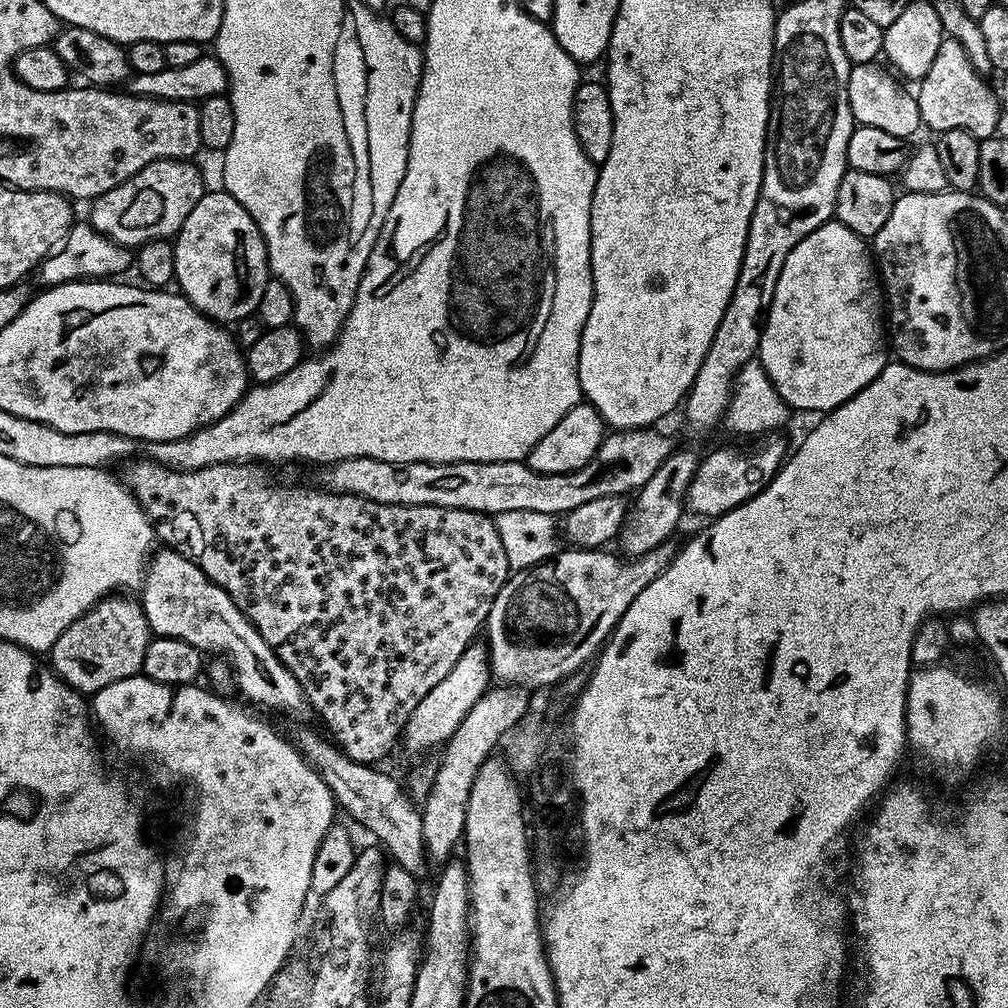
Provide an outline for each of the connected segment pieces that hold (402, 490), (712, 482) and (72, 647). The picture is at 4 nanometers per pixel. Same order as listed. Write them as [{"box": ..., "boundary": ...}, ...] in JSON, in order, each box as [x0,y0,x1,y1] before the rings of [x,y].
[{"box":[323,428,674,518],"boundary":[[[626,428],[612,430],[605,435],[598,446],[594,458],[573,472],[566,474],[542,474],[534,470],[524,460],[491,460],[490,462],[450,462],[449,464],[427,464],[426,462],[410,462],[409,464],[391,464],[378,458],[351,456],[349,460],[338,460],[327,465],[323,487],[329,492],[348,492],[352,496],[361,496],[383,504],[412,504],[414,506],[438,506],[439,508],[457,508],[471,512],[486,512],[495,518],[498,514],[510,510],[534,510],[538,514],[550,514],[559,517],[594,498],[606,495],[620,495],[639,492],[650,478],[666,462],[666,458],[674,450],[674,443],[668,436],[651,428]]]},{"box":[684,434,790,518],"boundary":[[[768,434],[757,448],[748,448],[743,452],[740,448],[720,448],[701,459],[696,468],[694,478],[690,482],[684,502],[689,513],[697,512],[700,516],[715,518],[742,506],[750,498],[754,498],[770,483],[781,464],[790,452],[790,444],[780,434]]]},{"box":[50,594,154,694],"boundary":[[[109,594],[88,612],[82,614],[65,632],[54,642],[50,653],[50,667],[73,692],[91,694],[102,690],[102,686],[110,686],[110,682],[118,682],[122,678],[130,678],[137,675],[143,669],[144,659],[149,641],[154,633],[148,627],[144,607],[139,599],[132,600],[128,594]]]}]

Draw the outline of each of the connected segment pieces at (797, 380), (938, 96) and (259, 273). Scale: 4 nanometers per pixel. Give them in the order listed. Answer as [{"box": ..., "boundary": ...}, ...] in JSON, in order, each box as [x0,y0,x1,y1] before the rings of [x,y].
[{"box":[758,224,890,414],"boundary":[[[824,224],[802,238],[802,242],[786,254],[782,274],[778,274],[778,282],[774,286],[772,305],[762,324],[758,363],[766,370],[789,409],[801,408],[804,412],[827,414],[874,382],[889,362],[890,344],[886,339],[882,284],[874,278],[874,260],[869,245],[844,224]]]},{"box":[915,40,1002,141],"boundary":[[[943,40],[938,46],[938,54],[934,54],[930,70],[926,70],[924,79],[919,81],[920,92],[915,93],[923,127],[933,128],[936,134],[946,130],[966,130],[979,141],[997,135],[1002,101],[984,80],[987,79],[970,62],[970,58],[966,58],[966,50],[962,50],[960,42]]]},{"box":[174,190,270,326],"boundary":[[[208,190],[198,202],[198,206],[190,210],[186,222],[182,222],[180,231],[174,237],[174,270],[175,287],[203,316],[218,324],[232,326],[237,320],[255,313],[262,298],[262,290],[266,290],[266,282],[270,279],[268,248],[264,245],[254,218],[250,218],[247,210],[229,192]]]}]

